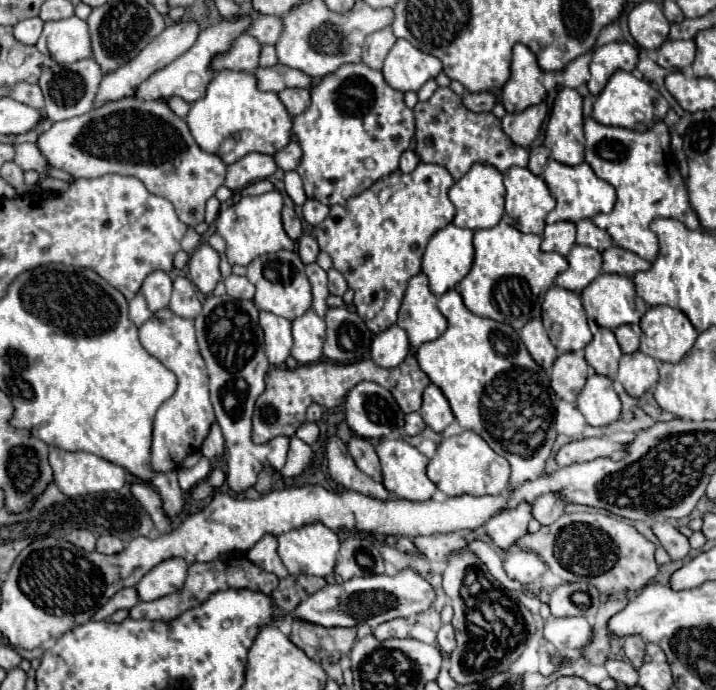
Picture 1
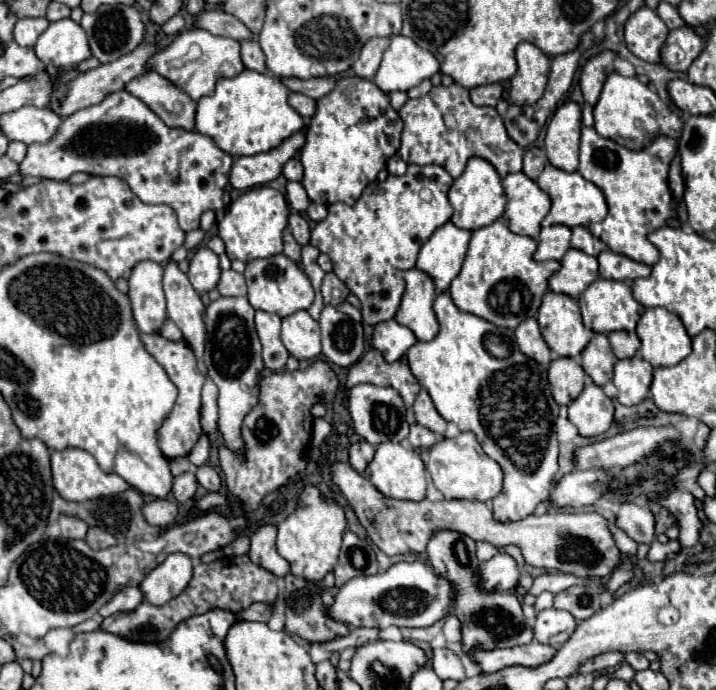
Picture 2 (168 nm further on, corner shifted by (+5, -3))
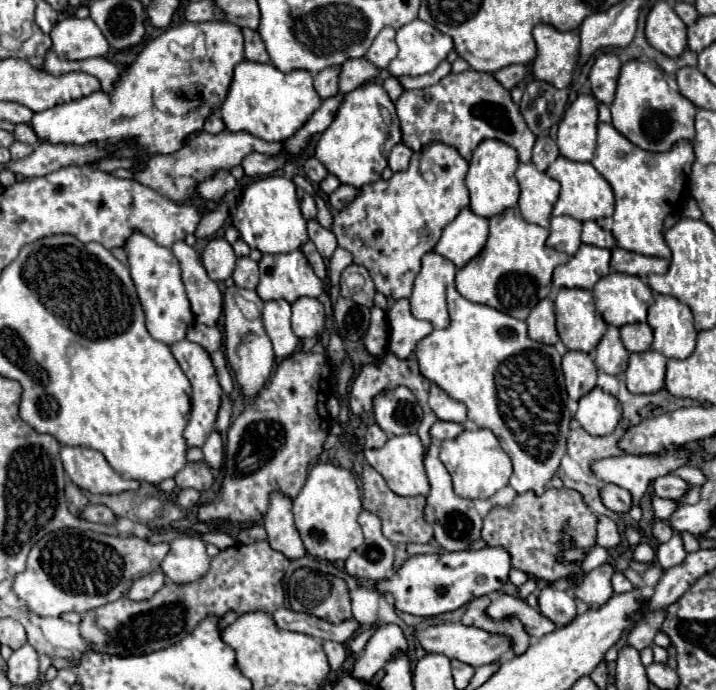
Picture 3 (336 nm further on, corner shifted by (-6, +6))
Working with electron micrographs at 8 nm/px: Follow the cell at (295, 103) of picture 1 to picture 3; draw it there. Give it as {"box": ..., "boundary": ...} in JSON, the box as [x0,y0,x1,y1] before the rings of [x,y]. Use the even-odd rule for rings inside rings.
{"box":[314,66,340,98],"boundary":[[[330,66],[326,70],[320,70],[314,74],[314,88],[322,98],[334,96],[338,90],[338,76],[340,76],[340,66]]]}

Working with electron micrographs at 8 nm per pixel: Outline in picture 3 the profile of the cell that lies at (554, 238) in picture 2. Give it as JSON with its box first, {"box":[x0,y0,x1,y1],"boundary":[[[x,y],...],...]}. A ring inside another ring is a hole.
{"box":[546,216,582,256],"boundary":[[[570,216],[552,218],[550,236],[548,236],[546,244],[548,244],[550,248],[556,248],[556,250],[560,250],[560,252],[566,252],[568,256],[574,256],[576,250],[578,250],[580,244],[582,244],[580,232],[582,232],[582,222],[572,220]]]}

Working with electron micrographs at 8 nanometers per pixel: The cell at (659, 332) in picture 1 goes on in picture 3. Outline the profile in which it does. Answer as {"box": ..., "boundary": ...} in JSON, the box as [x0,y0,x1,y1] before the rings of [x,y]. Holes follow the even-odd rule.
{"box":[648,294,696,358],"boundary":[[[656,294],[654,304],[648,308],[648,324],[654,332],[654,344],[652,348],[664,354],[666,358],[688,358],[696,348],[696,328],[692,320],[692,312],[686,304],[676,300],[674,296]]]}

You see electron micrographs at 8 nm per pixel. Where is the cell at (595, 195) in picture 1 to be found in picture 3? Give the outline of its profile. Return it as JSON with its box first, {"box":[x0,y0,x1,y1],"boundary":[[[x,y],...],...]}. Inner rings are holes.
{"box":[546,156,614,222],"boundary":[[[558,156],[546,170],[546,174],[554,180],[560,182],[560,196],[558,202],[554,204],[552,216],[572,216],[580,222],[586,220],[598,220],[614,214],[614,192],[610,184],[596,172],[596,168],[590,162],[572,162],[564,156]]]}

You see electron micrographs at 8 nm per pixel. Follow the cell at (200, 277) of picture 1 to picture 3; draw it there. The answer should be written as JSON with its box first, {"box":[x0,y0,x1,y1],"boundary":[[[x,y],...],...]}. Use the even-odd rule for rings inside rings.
{"box":[202,238,236,282],"boundary":[[[214,238],[204,248],[202,264],[204,264],[208,276],[212,280],[220,282],[220,280],[226,280],[232,276],[234,264],[236,264],[236,254],[226,238]]]}

